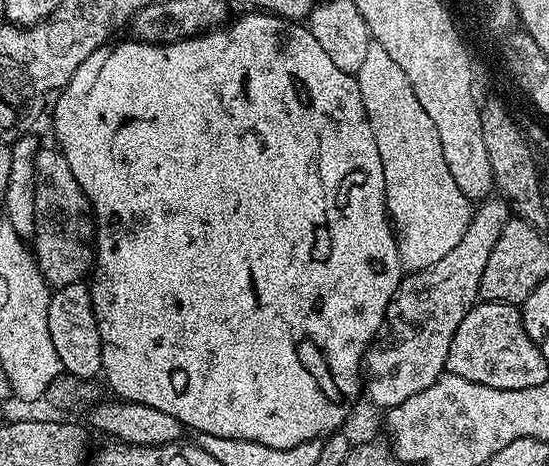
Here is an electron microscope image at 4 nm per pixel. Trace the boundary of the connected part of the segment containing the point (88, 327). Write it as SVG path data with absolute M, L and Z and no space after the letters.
M85 281L57 287L51 293L48 336L52 336L52 345L56 347L56 356L60 356L60 364L65 373L84 379L97 379L102 374L100 328L96 324L90 288Z

